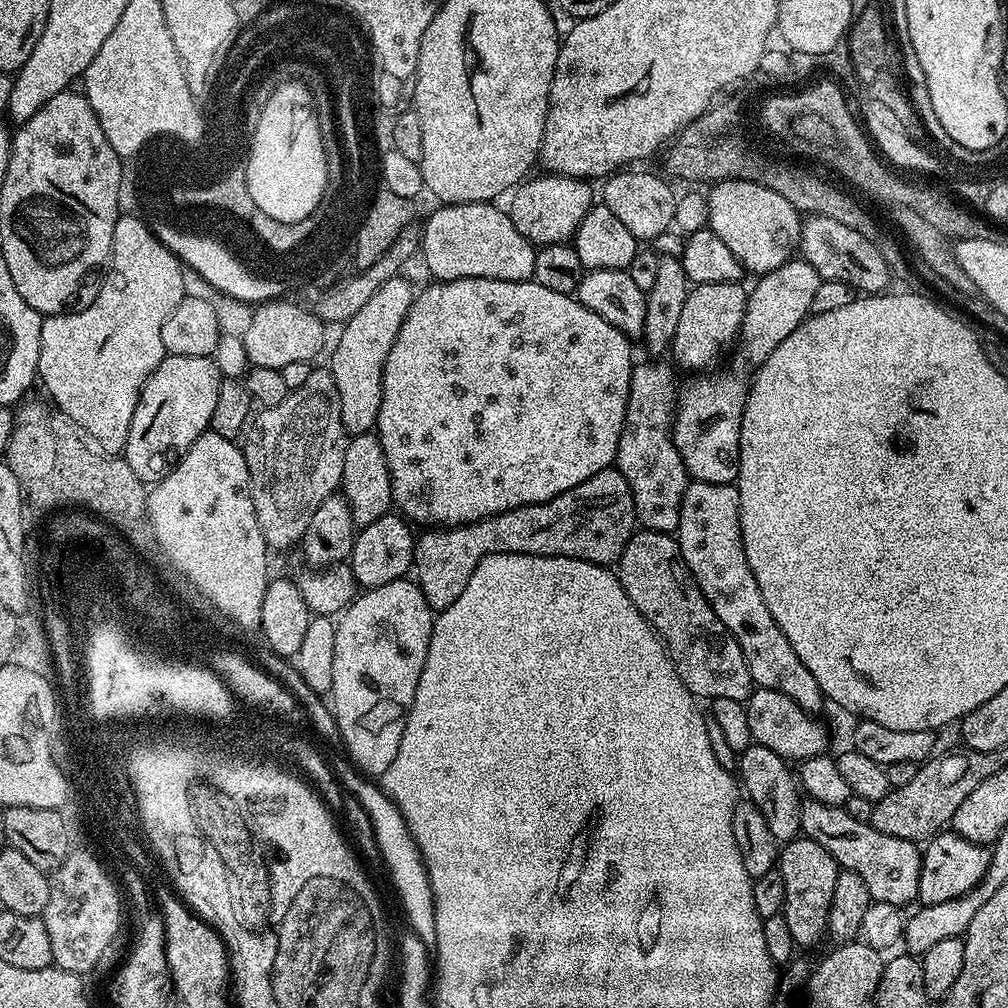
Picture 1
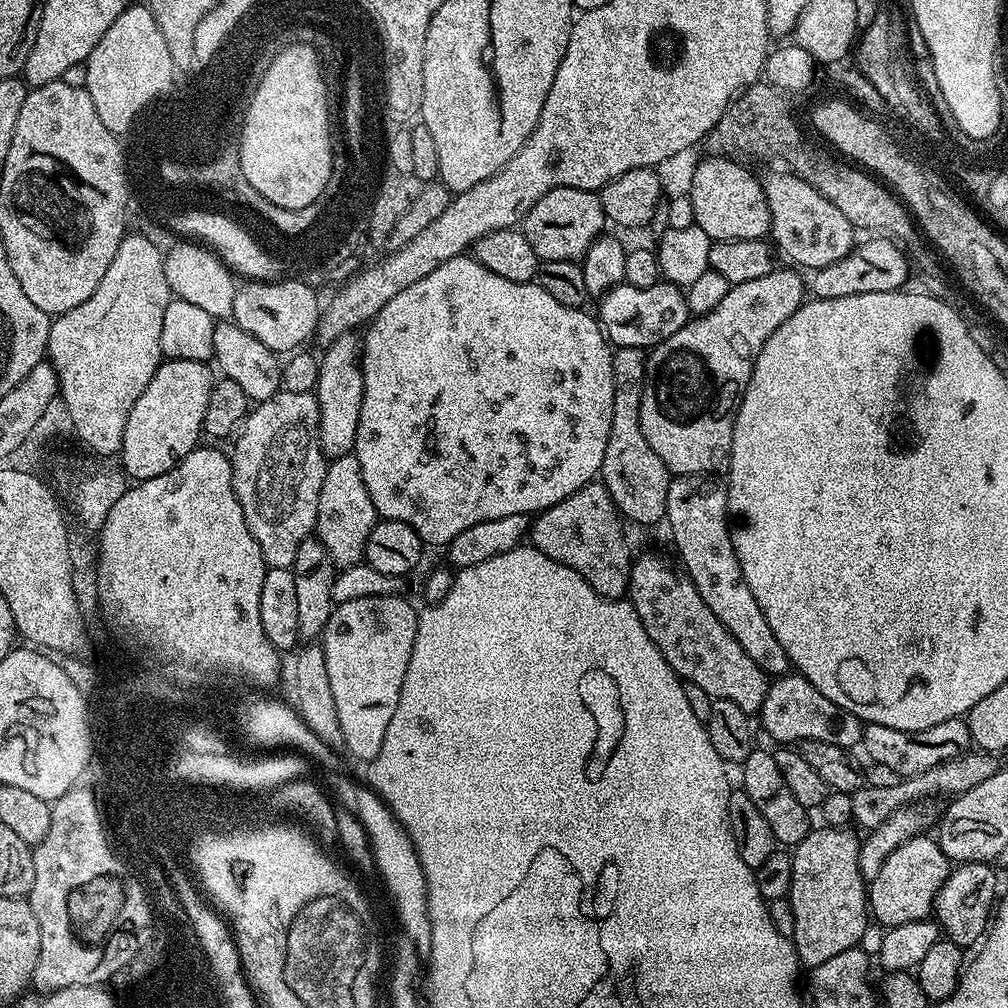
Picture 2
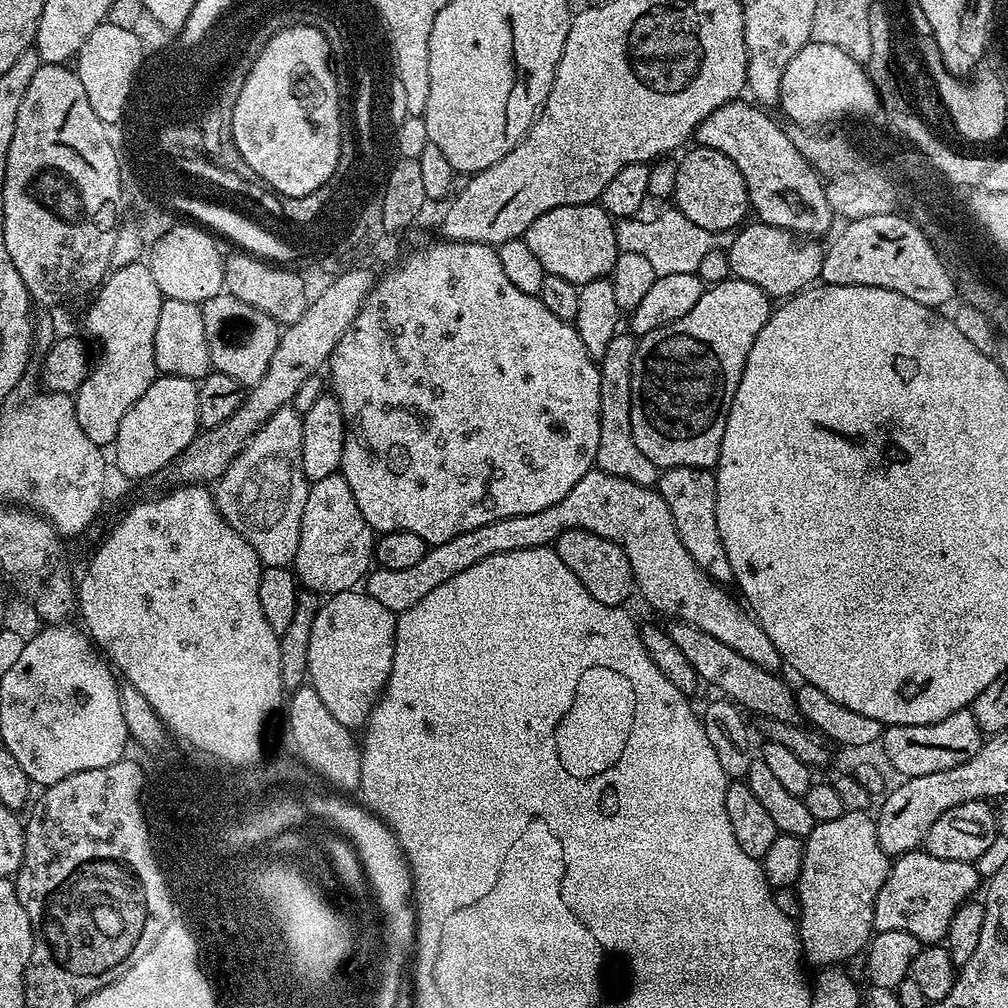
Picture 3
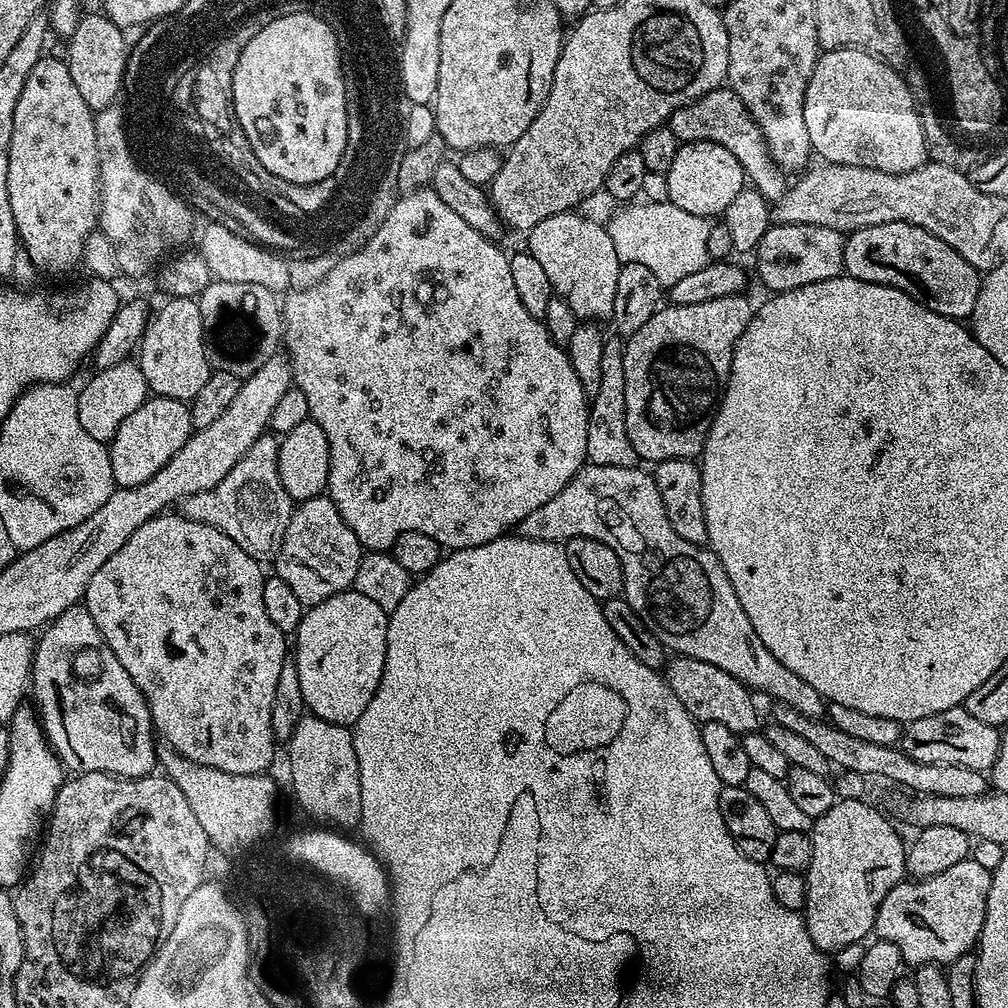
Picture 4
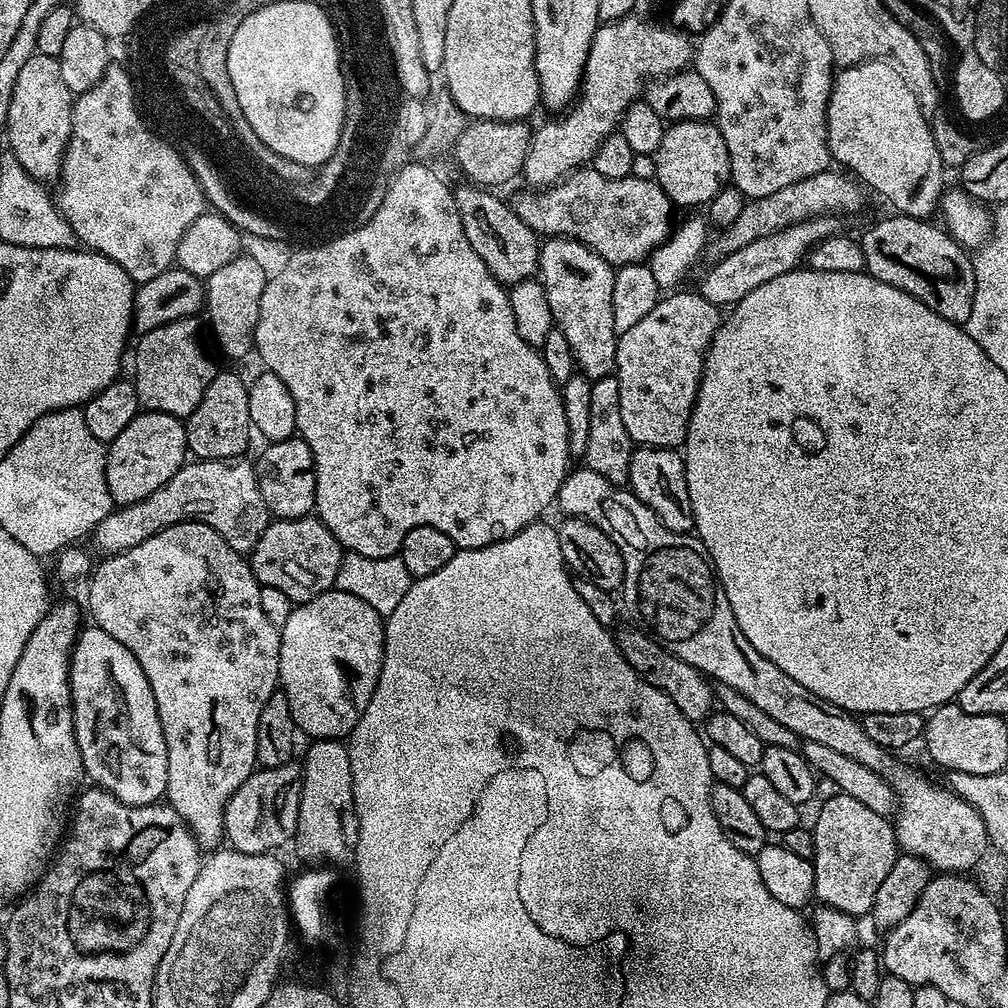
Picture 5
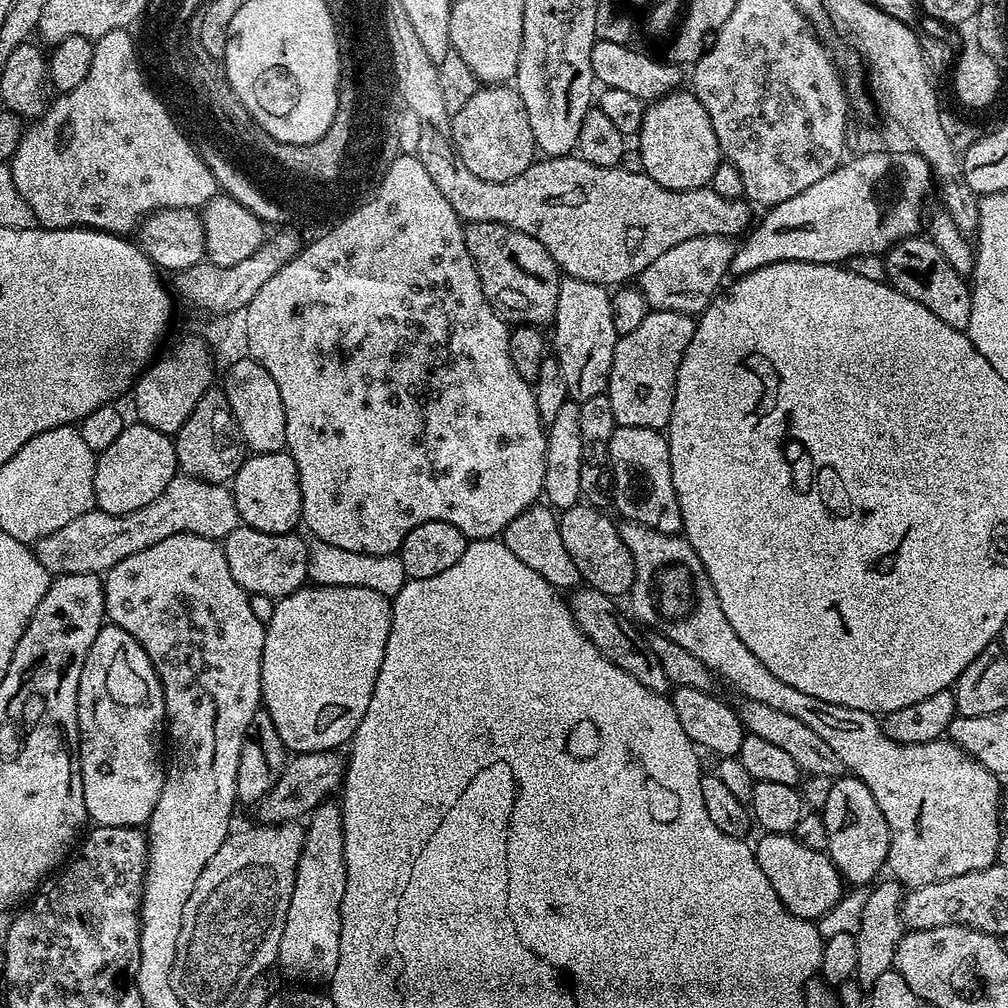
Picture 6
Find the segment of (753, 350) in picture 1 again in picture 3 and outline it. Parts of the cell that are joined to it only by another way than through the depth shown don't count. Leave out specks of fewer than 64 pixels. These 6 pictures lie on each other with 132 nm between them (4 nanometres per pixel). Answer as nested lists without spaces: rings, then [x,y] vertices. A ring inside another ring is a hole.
[[[729,278],[711,285],[702,294],[702,298],[698,298],[694,310],[690,310],[690,314],[686,314],[683,318],[678,318],[678,322],[658,326],[637,339],[632,381],[630,382],[630,430],[634,430],[634,442],[638,442],[638,450],[642,450],[642,454],[646,454],[646,458],[650,458],[650,462],[654,462],[657,469],[677,468],[678,466],[715,469],[722,450],[722,434],[726,434],[726,418],[730,414],[730,406],[734,402],[738,382],[742,382],[742,370],[746,366],[750,346],[754,346],[754,338],[758,338],[758,330],[762,330],[762,326],[766,326],[773,307],[773,301],[761,288],[754,286],[754,282]]]

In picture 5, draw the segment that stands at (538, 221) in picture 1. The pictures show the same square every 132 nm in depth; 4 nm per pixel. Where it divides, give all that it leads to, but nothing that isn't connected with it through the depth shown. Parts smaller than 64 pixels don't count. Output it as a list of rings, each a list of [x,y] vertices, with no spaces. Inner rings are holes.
[[[553,236],[540,245],[538,279],[546,290],[546,302],[550,302],[552,323],[566,334],[579,375],[591,381],[611,376],[616,370],[615,277],[613,265],[608,264],[606,258],[568,236]]]

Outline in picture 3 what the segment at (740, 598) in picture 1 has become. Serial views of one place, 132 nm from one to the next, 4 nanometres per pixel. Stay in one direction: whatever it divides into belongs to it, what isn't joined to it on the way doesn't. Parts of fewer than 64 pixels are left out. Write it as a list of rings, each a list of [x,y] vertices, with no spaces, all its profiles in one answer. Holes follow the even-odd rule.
[[[665,468],[658,476],[658,491],[666,506],[670,506],[678,538],[682,538],[682,546],[690,550],[690,558],[694,558],[694,562],[698,562],[712,580],[725,586],[731,585],[730,558],[726,558],[726,546],[722,546],[722,534],[718,534],[715,475],[707,468]]]

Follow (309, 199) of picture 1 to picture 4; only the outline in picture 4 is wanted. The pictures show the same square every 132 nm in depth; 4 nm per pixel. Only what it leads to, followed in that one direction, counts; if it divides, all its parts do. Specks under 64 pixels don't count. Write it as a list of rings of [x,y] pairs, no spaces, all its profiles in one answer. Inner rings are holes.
[[[292,13],[279,16],[271,20],[266,26],[262,26],[262,30],[258,30],[258,34],[254,34],[254,38],[250,38],[250,42],[246,42],[246,50],[242,50],[242,58],[238,58],[238,67],[234,69],[232,110],[234,120],[240,123],[238,128],[243,139],[246,144],[248,142],[249,146],[252,147],[253,154],[251,153],[251,155],[254,157],[255,163],[269,177],[275,178],[288,186],[299,186],[301,184],[317,183],[334,174],[338,162],[342,161],[347,140],[347,102],[345,101],[343,86],[344,78],[340,62],[339,44],[336,41],[334,30],[321,17],[316,17],[310,13]]]

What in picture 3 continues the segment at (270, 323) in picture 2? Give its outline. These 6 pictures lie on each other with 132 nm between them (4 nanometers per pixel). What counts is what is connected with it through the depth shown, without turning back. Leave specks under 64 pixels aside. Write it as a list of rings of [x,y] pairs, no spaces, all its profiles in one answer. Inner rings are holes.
[[[236,250],[233,256],[224,256],[224,287],[227,295],[242,298],[250,306],[266,313],[270,319],[281,326],[298,322],[306,310],[310,299],[310,291],[304,280],[296,272],[287,272],[284,268],[276,268],[275,263],[259,256],[251,255],[244,250]]]

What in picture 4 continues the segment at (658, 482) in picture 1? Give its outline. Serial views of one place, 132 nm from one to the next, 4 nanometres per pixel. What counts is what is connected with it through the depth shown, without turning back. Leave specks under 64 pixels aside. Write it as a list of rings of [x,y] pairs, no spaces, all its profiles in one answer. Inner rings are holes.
[[[620,338],[605,339],[602,350],[602,379],[598,385],[598,394],[590,398],[588,405],[588,433],[586,434],[586,450],[588,460],[598,466],[637,467],[638,457],[634,445],[630,442],[630,434],[626,434],[626,366],[624,365],[625,341]]]

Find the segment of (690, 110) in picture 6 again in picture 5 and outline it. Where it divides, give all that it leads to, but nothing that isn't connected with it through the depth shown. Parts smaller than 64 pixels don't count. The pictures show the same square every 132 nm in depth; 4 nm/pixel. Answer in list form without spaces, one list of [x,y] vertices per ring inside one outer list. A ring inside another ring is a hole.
[[[711,119],[707,120],[677,120],[669,123],[664,129],[662,134],[661,145],[658,146],[654,155],[654,161],[656,161],[656,173],[654,173],[654,179],[660,188],[669,198],[672,199],[673,205],[679,206],[680,204],[684,208],[694,208],[690,210],[696,210],[696,207],[707,206],[710,201],[714,198],[714,194],[718,194],[724,187],[729,183],[732,171],[730,170],[730,154],[726,150],[726,142],[722,138],[719,128],[716,127],[715,123]]]

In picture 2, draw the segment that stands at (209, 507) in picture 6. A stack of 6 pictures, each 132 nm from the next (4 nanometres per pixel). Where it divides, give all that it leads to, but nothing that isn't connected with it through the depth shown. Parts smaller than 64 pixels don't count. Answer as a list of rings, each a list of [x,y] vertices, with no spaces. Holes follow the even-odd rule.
[[[283,390],[275,392],[268,400],[261,400],[249,411],[244,418],[244,423],[235,437],[236,445],[230,448],[230,459],[232,462],[232,485],[234,494],[238,498],[238,506],[242,506],[242,514],[246,518],[246,526],[250,526],[250,534],[254,534],[254,542],[264,555],[264,562],[268,568],[291,568],[294,558],[298,554],[298,546],[302,546],[304,540],[313,535],[316,527],[316,515],[318,514],[318,494],[322,494],[322,478],[326,478],[328,460],[324,451],[320,448],[320,411],[316,401],[315,392],[306,394],[290,394]]]

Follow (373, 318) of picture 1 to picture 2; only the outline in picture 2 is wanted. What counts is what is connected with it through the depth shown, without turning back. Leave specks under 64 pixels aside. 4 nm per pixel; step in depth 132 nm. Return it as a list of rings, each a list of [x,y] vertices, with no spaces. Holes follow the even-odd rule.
[[[352,332],[342,334],[337,340],[331,341],[319,357],[320,369],[316,383],[316,401],[320,411],[320,448],[325,457],[353,455],[358,430],[358,414],[362,414],[362,394],[364,379],[360,373],[360,357],[362,344],[355,340]]]

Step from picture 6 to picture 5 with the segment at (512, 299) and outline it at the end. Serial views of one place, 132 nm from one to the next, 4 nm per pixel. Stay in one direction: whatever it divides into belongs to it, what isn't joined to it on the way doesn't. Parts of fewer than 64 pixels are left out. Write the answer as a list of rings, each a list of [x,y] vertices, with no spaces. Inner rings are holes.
[[[484,186],[467,187],[460,189],[457,187],[454,195],[458,206],[458,218],[462,218],[462,230],[466,230],[466,239],[470,242],[470,246],[474,246],[478,258],[482,258],[482,262],[486,262],[490,274],[505,286],[533,279],[540,267],[541,241],[538,239],[537,233],[533,232],[530,226],[526,226],[526,222],[522,222],[522,218],[518,218],[515,207],[509,201],[507,204],[506,201],[499,200],[492,193],[495,191]]]

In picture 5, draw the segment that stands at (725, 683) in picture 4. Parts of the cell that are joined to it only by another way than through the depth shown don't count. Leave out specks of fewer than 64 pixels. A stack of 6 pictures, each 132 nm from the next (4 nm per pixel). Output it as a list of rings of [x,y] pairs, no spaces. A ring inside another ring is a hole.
[[[647,631],[640,632],[619,632],[615,633],[616,642],[620,646],[620,652],[630,662],[630,666],[642,677],[647,684],[662,690],[686,714],[686,718],[693,722],[707,721],[708,717],[714,711],[714,705],[717,703],[716,694],[709,677],[703,672],[699,672],[690,662],[682,662],[673,652],[660,645],[659,640]]]

